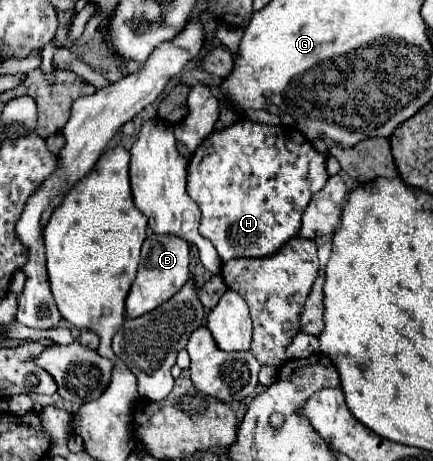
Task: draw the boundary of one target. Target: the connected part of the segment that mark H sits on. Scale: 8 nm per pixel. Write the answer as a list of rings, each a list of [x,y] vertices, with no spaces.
[[[241,118],[231,128],[213,132],[189,158],[187,192],[201,208],[199,234],[215,246],[223,262],[229,258],[273,256],[283,244],[297,236],[301,228],[301,216],[311,196],[325,186],[329,178],[325,170],[325,158],[325,154],[319,154],[311,146],[303,132],[281,124],[269,126]]]

